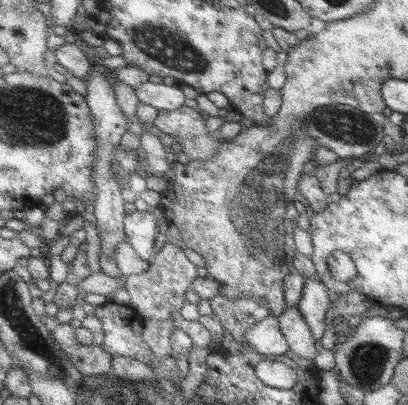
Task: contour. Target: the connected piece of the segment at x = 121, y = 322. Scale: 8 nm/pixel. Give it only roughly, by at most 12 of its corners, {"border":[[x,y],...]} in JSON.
{"border":[[96,306],[107,351],[151,364],[146,319],[135,308]]}

